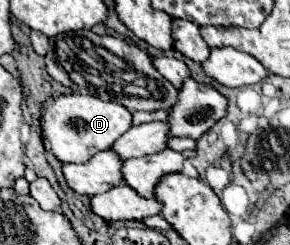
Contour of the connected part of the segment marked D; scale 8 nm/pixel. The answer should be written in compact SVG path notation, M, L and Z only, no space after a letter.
M62 94L44 108L42 134L60 162L86 162L96 152L108 150L132 126L132 112L116 102L104 102L96 96Z

